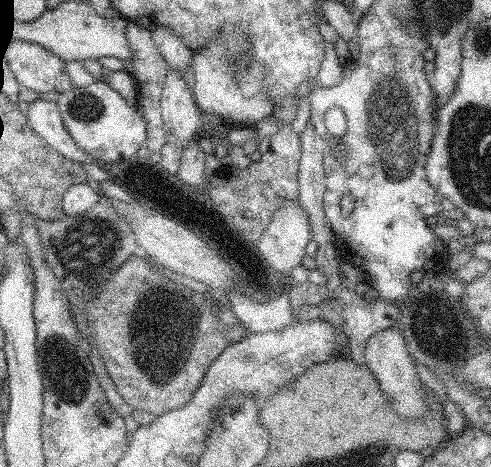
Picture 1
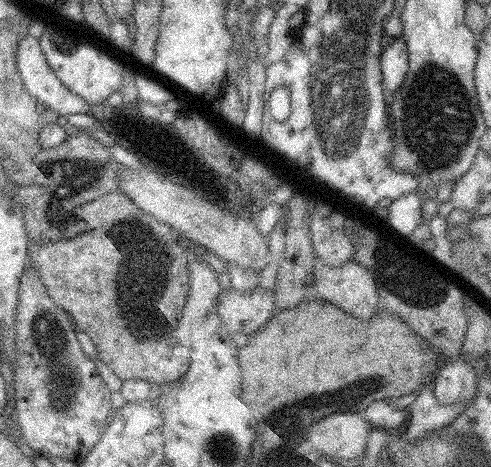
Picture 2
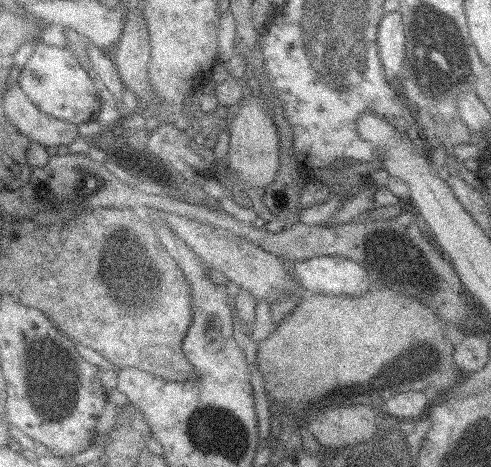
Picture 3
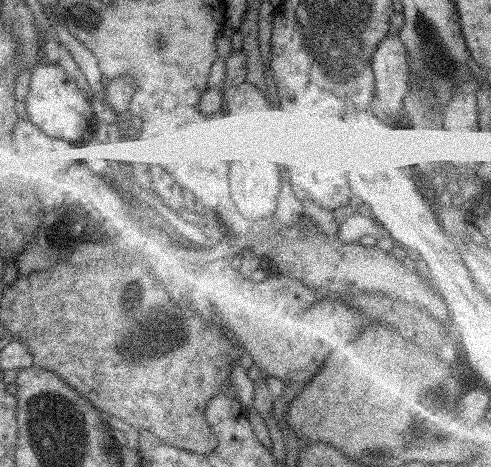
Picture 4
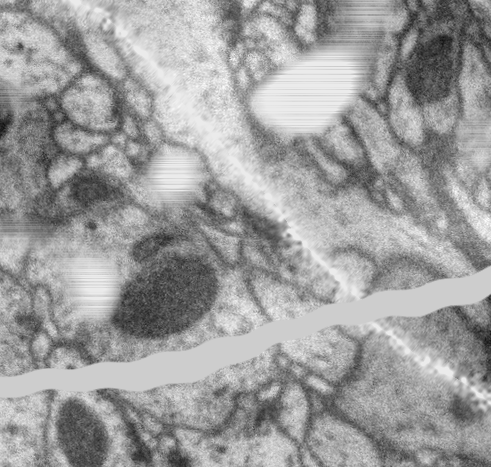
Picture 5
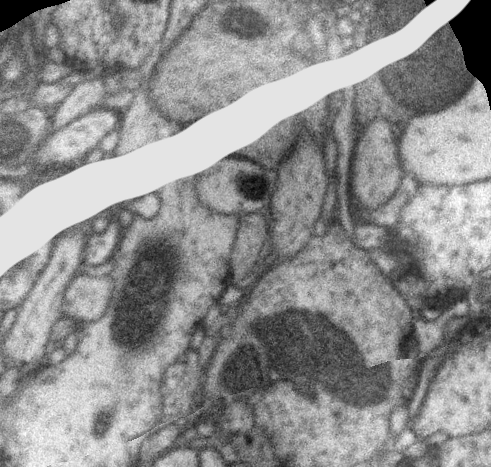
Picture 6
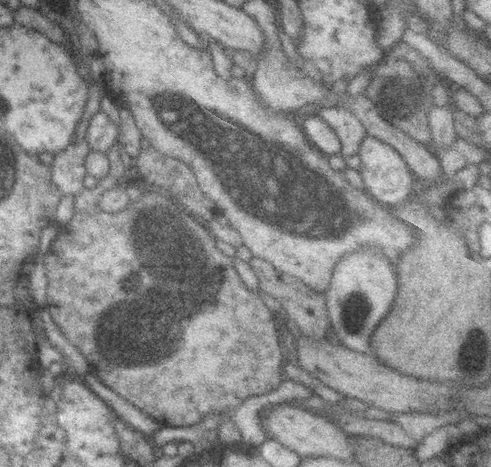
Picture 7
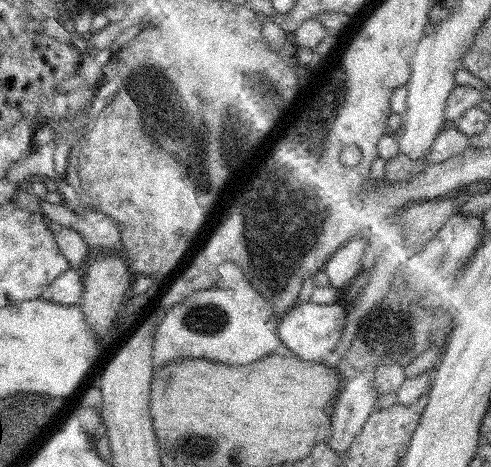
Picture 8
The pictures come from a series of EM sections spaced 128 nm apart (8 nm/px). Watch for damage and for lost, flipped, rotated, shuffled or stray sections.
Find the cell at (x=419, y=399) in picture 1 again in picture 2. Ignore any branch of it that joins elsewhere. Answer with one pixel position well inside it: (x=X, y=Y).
(x=351, y=287)

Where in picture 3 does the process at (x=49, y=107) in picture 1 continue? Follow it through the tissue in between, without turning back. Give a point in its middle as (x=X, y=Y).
(x=41, y=130)

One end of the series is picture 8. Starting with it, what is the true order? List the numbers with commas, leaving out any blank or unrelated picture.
8, 7, 6, 5, 4, 3, 2, 1

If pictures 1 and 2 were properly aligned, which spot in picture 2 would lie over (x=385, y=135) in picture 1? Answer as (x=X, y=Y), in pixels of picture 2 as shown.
(x=331, y=115)

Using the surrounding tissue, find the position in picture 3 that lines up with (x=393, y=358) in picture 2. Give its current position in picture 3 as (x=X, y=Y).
(x=399, y=349)

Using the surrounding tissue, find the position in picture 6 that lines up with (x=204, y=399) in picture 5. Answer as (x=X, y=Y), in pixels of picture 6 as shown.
(x=376, y=305)

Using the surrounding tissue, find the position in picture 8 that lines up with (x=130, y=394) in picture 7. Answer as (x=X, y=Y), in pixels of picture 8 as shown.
(x=106, y=132)

